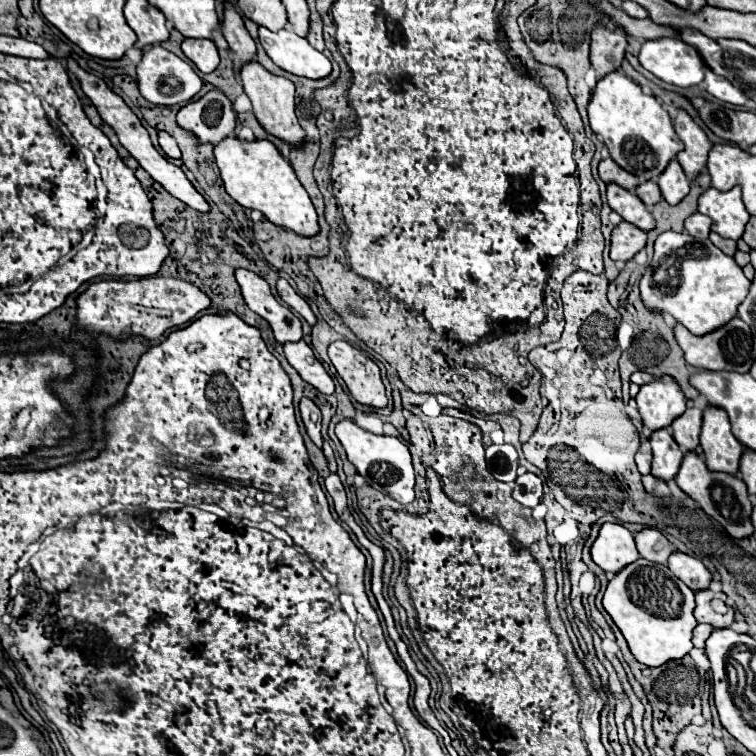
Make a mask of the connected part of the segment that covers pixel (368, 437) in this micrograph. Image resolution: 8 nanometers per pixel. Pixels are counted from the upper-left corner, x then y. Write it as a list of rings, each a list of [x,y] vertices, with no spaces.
[[[341,420],[335,426],[335,434],[345,448],[349,462],[357,468],[357,472],[365,478],[365,482],[369,486],[391,496],[399,504],[411,504],[415,500],[415,492],[413,492],[415,472],[413,472],[411,452],[403,440],[393,438],[393,436],[371,434],[371,432],[359,428],[353,420]]]

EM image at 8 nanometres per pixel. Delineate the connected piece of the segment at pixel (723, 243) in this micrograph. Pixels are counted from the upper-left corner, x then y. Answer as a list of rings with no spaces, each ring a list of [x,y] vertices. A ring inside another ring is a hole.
[[[711,232],[709,240],[711,240],[719,250],[723,250],[727,256],[733,256],[735,250],[737,250],[737,242],[735,242],[735,240],[725,240],[725,238],[721,238],[717,232]]]

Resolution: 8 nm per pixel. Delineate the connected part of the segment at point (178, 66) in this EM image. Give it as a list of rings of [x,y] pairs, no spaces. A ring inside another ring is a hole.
[[[161,44],[149,46],[143,50],[143,58],[135,68],[137,72],[137,86],[139,92],[145,100],[153,102],[153,104],[163,104],[163,106],[173,106],[173,104],[181,104],[181,102],[189,102],[203,86],[203,80],[199,78],[199,74],[179,56],[175,56],[173,52],[165,50]]]

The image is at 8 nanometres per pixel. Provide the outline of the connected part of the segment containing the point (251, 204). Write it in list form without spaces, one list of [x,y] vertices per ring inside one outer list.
[[[235,136],[223,138],[215,144],[215,160],[229,196],[245,208],[253,208],[265,214],[277,226],[285,226],[301,236],[313,236],[319,232],[317,212],[309,194],[299,182],[293,166],[281,156],[277,146],[269,140],[241,140]]]

